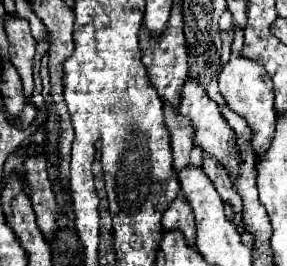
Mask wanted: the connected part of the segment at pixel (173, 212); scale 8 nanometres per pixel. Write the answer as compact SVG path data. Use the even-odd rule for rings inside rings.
M180 194L170 206L168 210L162 214L162 226L164 230L180 230L186 238L186 244L188 246L194 246L194 216L192 216L192 210L186 202L186 198Z

